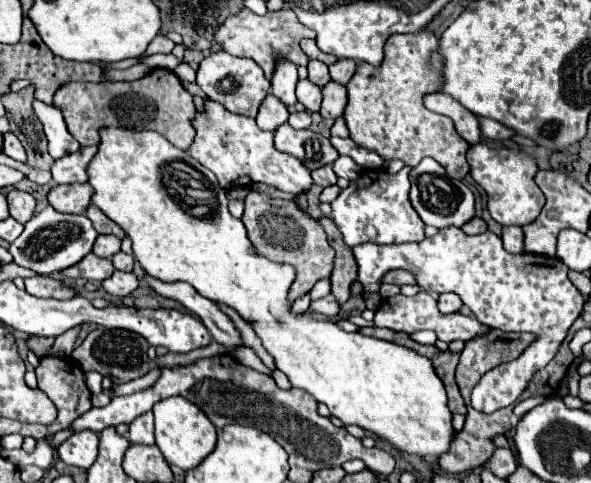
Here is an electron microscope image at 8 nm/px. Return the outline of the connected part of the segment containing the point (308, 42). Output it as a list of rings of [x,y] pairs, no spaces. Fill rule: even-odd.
[[[302,39],[300,47],[302,47],[302,51],[304,51],[304,53],[306,53],[310,59],[324,61],[326,65],[336,63],[336,57],[334,57],[334,55],[328,55],[328,53],[322,53],[322,51],[316,47],[316,41],[314,41],[314,39]]]

